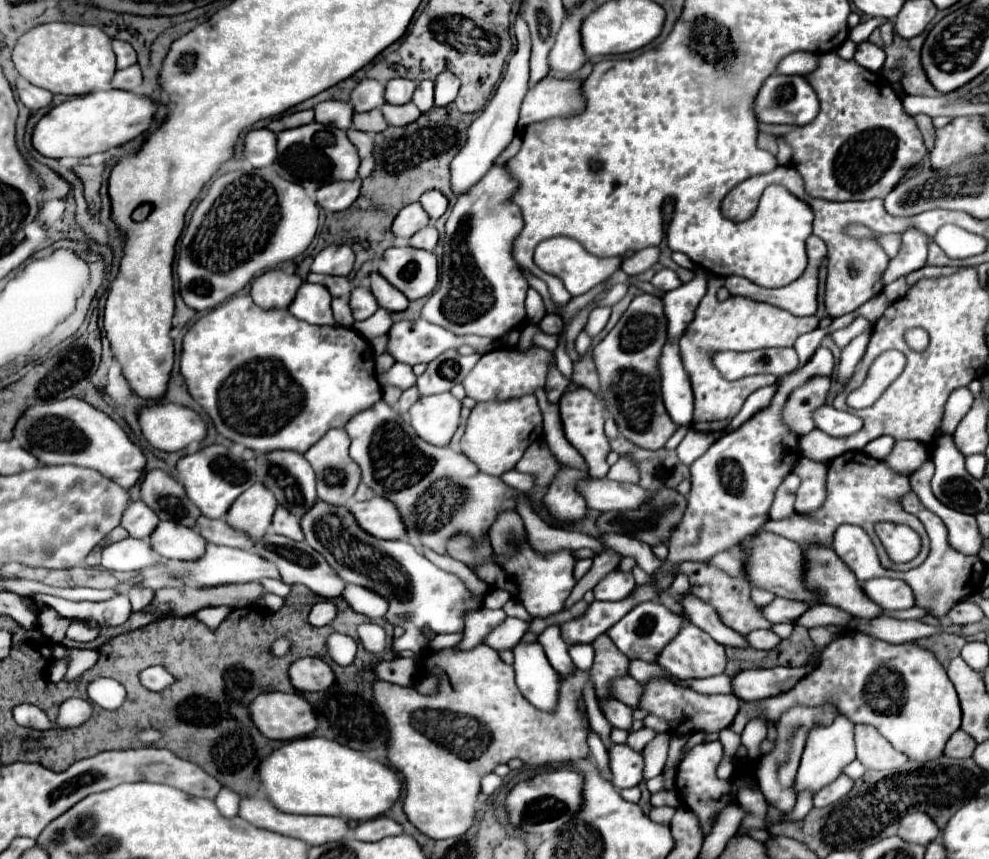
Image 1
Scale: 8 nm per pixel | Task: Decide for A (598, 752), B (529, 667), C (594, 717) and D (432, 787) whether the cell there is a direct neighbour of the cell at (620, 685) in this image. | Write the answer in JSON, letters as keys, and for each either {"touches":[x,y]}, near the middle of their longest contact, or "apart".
{"A":"apart","B":"apart","C":"apart","D":{"touches":[612,684]}}

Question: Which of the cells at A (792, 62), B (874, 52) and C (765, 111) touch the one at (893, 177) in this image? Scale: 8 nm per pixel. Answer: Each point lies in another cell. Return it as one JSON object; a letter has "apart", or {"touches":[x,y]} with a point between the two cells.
{"A":{"touches":[815,66]},"B":{"touches":[864,67]},"C":{"touches":[817,99]}}

